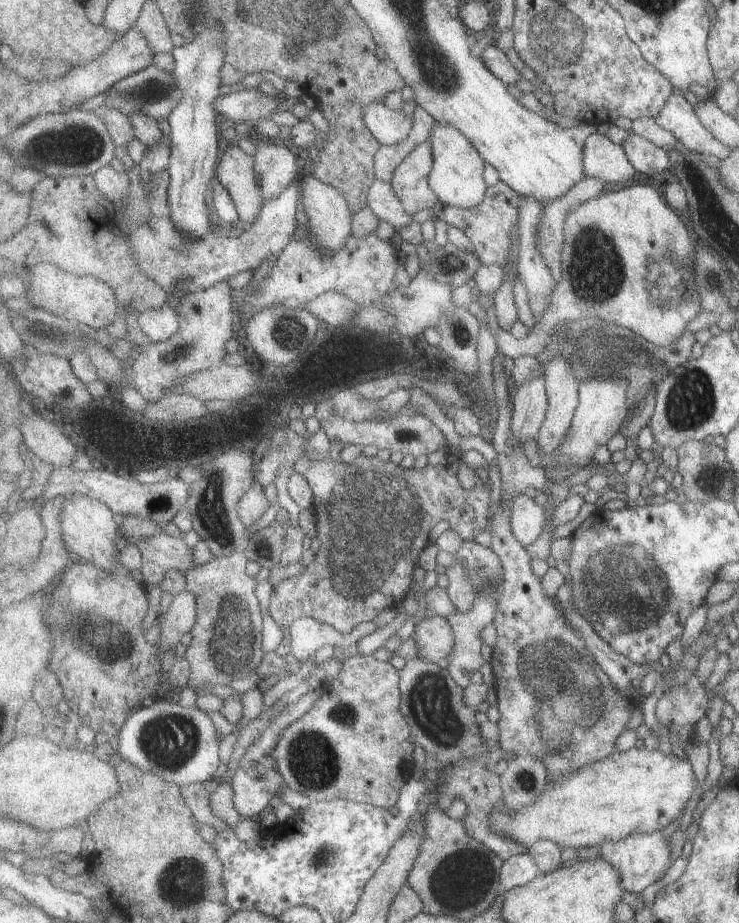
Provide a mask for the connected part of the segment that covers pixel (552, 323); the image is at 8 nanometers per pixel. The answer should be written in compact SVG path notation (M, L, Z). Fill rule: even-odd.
M632 183L624 185L623 188L617 190L616 192L609 192L608 188L605 194L599 195L594 199L589 199L585 204L582 204L579 208L576 208L573 212L570 212L565 221L565 244L562 248L562 279L558 282L558 285L555 287L554 293L550 298L546 313L540 318L540 321L537 321L534 324L534 327L531 328L528 335L523 339L515 339L513 334L509 333L507 329L504 329L499 322L497 321L497 316L495 316L496 310L494 307L488 307L488 319L491 332L494 334L498 342L499 352L501 352L505 358L508 358L509 361L512 361L516 358L529 355L536 357L538 354L543 354L545 351L543 348L547 348L547 344L551 343L551 336L553 336L553 330L555 326L561 322L561 320L576 321L579 319L586 319L591 317L599 317L608 323L615 323L620 327L628 328L629 330L635 331L637 334L640 334L643 338L646 338L649 342L659 345L660 347L666 347L673 345L675 341L678 341L683 333L686 332L689 322L697 316L697 314L703 314L703 302L701 302L701 297L699 296L699 290L697 290L697 248L700 245L696 245L699 240L694 239L691 236L691 231L687 230L687 226L683 224L683 220L679 218L679 214L675 212L675 209L672 209L668 205L666 198L663 198L653 186ZM671 250L687 250L687 254L691 254L691 250L695 250L695 264L683 264L681 258L671 252Z

